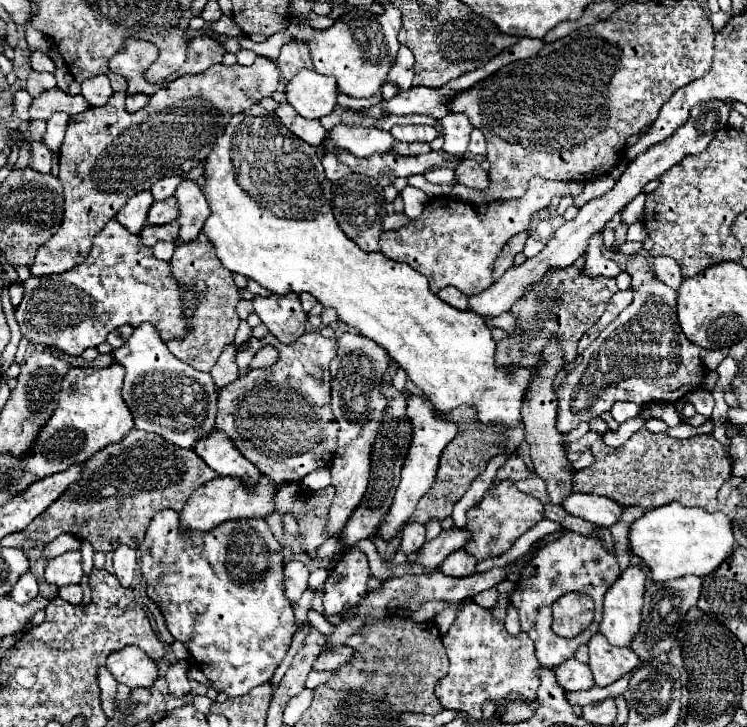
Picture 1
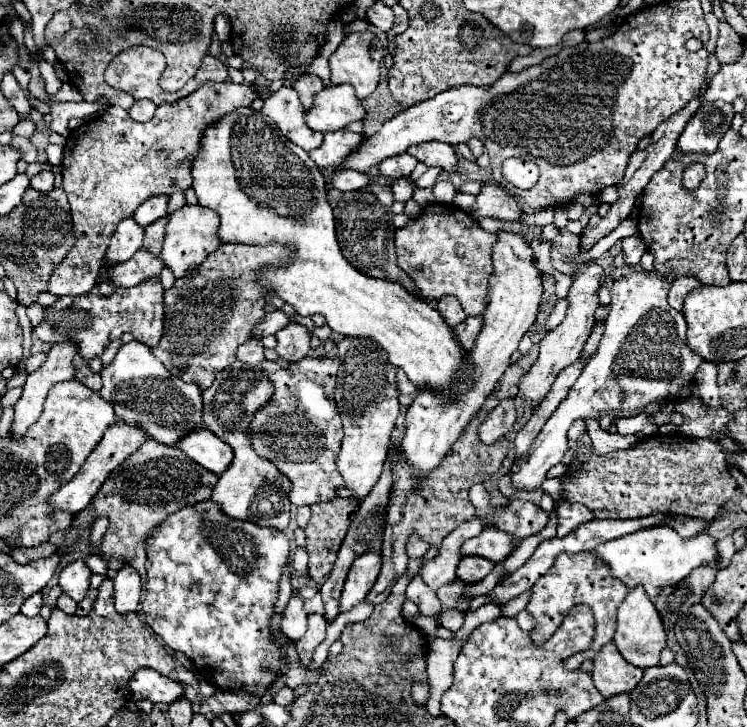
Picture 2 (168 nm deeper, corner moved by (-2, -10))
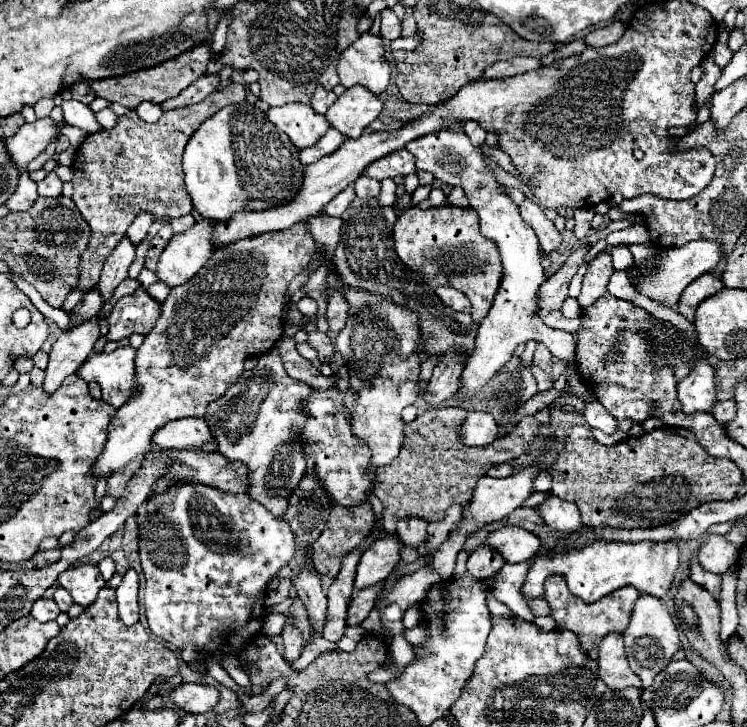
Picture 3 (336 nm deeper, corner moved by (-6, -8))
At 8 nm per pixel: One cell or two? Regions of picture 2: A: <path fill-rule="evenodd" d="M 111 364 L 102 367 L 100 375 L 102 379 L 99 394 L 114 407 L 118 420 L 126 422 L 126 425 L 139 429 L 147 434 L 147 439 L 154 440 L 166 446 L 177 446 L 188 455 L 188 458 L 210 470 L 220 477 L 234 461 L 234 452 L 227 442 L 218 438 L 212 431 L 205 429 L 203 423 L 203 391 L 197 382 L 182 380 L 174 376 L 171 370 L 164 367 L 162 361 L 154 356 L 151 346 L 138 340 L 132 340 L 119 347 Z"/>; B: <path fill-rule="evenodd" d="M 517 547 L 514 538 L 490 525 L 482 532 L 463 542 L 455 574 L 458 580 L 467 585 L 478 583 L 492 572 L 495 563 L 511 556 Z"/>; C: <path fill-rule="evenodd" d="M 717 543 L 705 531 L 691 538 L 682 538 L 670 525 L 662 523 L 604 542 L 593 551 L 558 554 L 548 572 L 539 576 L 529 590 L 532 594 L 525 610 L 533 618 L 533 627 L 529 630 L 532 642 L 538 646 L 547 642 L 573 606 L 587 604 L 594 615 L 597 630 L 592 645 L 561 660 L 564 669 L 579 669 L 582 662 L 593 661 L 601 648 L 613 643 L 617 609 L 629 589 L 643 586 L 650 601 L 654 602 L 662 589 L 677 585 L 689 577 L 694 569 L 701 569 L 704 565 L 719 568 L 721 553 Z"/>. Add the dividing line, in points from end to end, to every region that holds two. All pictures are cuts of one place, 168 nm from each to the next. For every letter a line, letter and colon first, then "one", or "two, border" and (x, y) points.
A: two, border (203, 428), (198, 428), (191, 432), (177, 445)
B: two, border (461, 557), (464, 555), (478, 555), (494, 563)
C: two, border (593, 550), (609, 567), (610, 572), (629, 588)

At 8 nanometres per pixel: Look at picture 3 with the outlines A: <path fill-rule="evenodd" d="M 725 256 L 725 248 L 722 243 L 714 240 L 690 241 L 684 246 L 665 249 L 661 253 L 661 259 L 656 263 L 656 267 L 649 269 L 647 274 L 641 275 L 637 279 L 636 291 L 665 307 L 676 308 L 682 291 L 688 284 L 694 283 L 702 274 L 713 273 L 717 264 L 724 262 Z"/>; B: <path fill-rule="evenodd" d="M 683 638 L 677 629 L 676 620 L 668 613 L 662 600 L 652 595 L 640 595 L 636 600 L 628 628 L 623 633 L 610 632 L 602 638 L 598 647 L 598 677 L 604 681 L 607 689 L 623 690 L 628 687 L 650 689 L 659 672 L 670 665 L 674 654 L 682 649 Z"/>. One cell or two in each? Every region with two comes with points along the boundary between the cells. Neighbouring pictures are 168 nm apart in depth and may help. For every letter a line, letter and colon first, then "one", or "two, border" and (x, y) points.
A: one
B: two, border (623, 633), (622, 645), (625, 658), (631, 671), (641, 682), (641, 687)

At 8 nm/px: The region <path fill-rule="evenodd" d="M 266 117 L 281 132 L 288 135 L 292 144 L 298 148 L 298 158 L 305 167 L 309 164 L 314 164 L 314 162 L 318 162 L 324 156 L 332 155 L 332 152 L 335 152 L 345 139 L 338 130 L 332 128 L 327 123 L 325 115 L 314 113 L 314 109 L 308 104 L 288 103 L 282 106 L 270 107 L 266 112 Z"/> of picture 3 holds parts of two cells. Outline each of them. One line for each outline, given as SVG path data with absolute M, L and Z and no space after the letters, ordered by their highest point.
M288 103L270 107L266 117L288 135L299 151L312 146L331 128L325 115L314 113L314 109L308 104Z
M331 127L312 146L300 149L298 158L305 167L309 164L314 164L324 156L332 155L332 152L335 152L341 146L344 139L345 137L338 130Z

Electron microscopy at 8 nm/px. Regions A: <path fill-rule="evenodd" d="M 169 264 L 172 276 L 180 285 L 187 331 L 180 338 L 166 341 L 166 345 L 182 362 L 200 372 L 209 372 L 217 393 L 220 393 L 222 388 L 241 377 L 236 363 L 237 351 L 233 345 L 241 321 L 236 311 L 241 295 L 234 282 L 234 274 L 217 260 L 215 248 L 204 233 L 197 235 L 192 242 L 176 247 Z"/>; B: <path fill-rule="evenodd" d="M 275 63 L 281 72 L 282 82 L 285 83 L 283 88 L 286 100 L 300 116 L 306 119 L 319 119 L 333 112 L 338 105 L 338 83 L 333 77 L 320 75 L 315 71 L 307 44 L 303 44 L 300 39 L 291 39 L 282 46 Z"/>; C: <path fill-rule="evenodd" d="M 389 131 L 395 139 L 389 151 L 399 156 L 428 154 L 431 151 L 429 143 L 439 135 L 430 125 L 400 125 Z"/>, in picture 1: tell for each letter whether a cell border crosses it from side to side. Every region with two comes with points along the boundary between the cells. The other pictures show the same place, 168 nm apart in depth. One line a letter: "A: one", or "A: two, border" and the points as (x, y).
A: two, border (232, 344), (230, 343), (223, 348), (209, 371)
B: two, border (313, 68), (301, 69), (285, 83)
C: two, border (395, 141), (426, 141), (428, 143)

